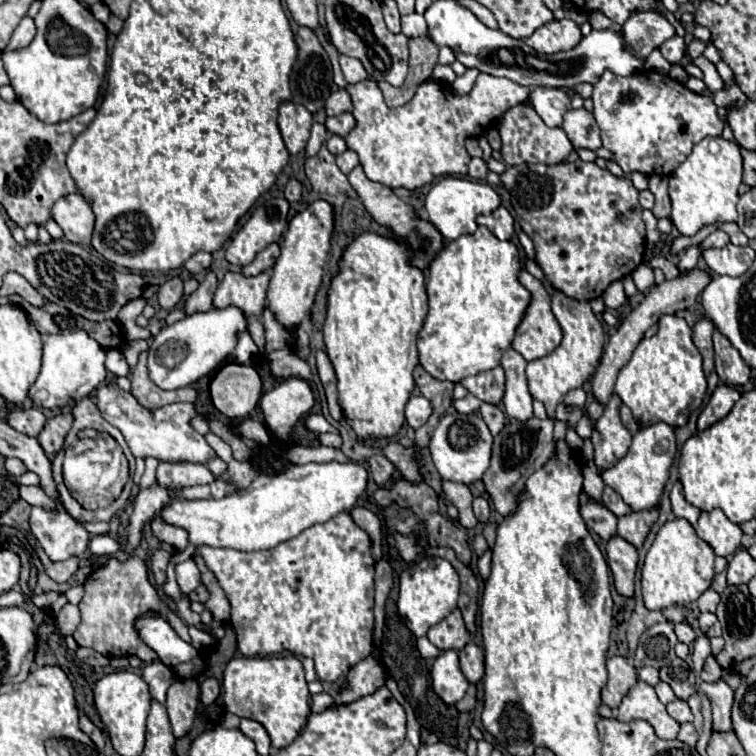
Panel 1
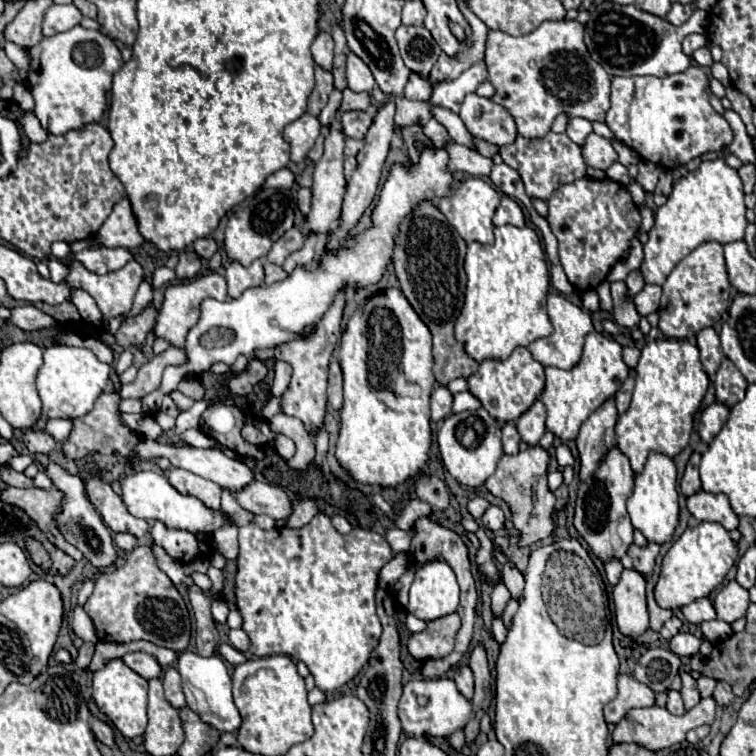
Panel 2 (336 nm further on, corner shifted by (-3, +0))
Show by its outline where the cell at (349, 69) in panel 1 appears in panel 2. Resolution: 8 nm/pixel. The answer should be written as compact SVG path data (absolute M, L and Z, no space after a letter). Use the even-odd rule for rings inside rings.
M353 52L347 56L347 82L353 92L371 92L375 86L369 66Z

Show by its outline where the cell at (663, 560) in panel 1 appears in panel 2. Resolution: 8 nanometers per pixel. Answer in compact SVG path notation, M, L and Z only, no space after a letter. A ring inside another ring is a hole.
M701 522L699 526L687 528L677 542L669 548L661 564L659 582L655 586L655 600L661 608L677 610L699 598L709 596L727 576L731 566L739 560L737 544L731 540L729 532L717 522Z

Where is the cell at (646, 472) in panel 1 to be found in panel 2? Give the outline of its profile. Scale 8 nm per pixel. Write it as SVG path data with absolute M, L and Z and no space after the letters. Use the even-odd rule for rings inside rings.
M649 454L645 470L635 476L635 490L627 500L627 512L631 524L639 530L649 542L665 544L673 538L675 526L679 524L679 494L677 494L677 468L671 458L663 454Z

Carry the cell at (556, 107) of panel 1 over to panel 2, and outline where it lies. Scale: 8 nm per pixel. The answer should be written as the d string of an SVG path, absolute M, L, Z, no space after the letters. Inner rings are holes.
M571 118L569 124L567 124L567 136L569 136L575 144L579 144L579 146L585 144L585 138L587 138L591 132L593 132L591 122L585 120L585 118Z

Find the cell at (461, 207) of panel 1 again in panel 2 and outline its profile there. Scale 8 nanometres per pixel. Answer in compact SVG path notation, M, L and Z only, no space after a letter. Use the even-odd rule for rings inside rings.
M469 178L451 196L441 198L437 206L466 243L493 244L493 222L491 222L491 218L493 218L499 202L501 202L499 192L489 182L485 182L481 178Z

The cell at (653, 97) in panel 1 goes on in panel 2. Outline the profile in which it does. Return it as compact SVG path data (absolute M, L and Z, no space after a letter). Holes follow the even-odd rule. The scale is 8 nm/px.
M691 66L685 72L667 78L617 76L611 86L607 126L619 142L635 150L643 160L673 170L705 152L723 150L733 140L727 120L719 116L709 102L707 86L709 78L699 66Z

